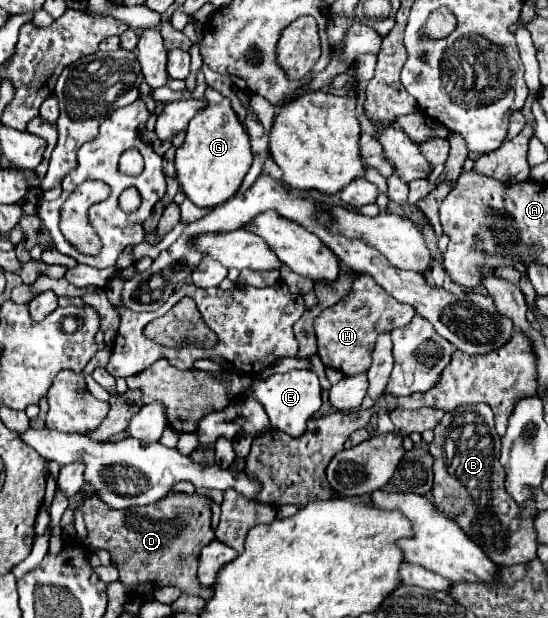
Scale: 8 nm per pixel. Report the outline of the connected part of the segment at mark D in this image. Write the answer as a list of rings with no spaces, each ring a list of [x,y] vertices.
[[[169,493],[151,507],[111,509],[97,495],[89,495],[81,505],[89,533],[85,543],[111,553],[111,565],[119,571],[119,581],[127,587],[145,585],[149,591],[177,587],[187,595],[205,599],[209,597],[209,589],[197,585],[197,559],[201,547],[215,537],[211,529],[211,505],[211,499],[197,493]]]

